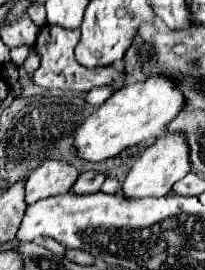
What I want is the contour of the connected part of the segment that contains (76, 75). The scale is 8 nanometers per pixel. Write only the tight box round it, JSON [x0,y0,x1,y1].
[33,24,127,92]

